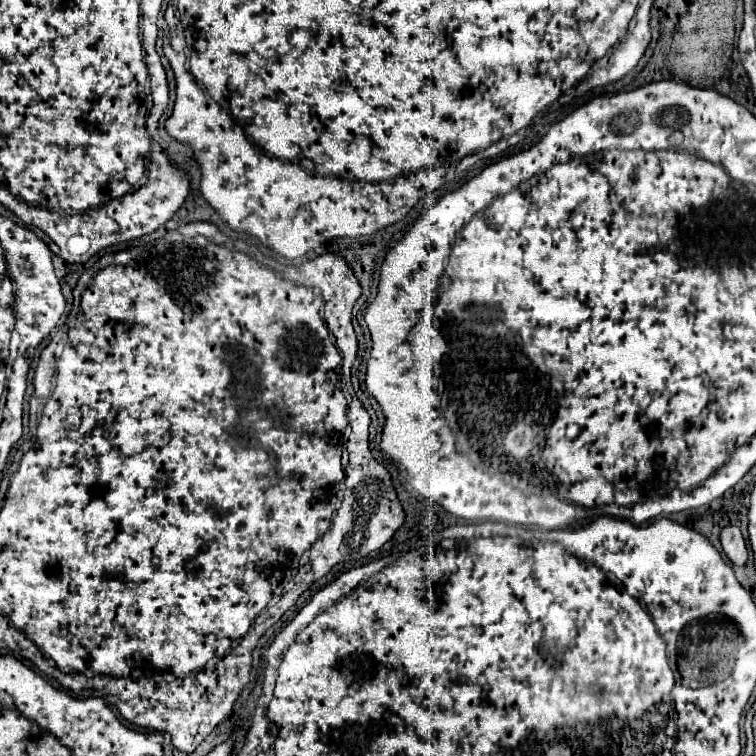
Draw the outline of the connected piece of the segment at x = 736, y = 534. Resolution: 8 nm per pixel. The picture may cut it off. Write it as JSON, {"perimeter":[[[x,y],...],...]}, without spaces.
{"perimeter":[[[726,526],[720,532],[720,542],[724,548],[724,554],[730,558],[732,564],[736,566],[744,566],[748,560],[748,550],[746,550],[746,542],[742,538],[742,532],[738,526]]]}

